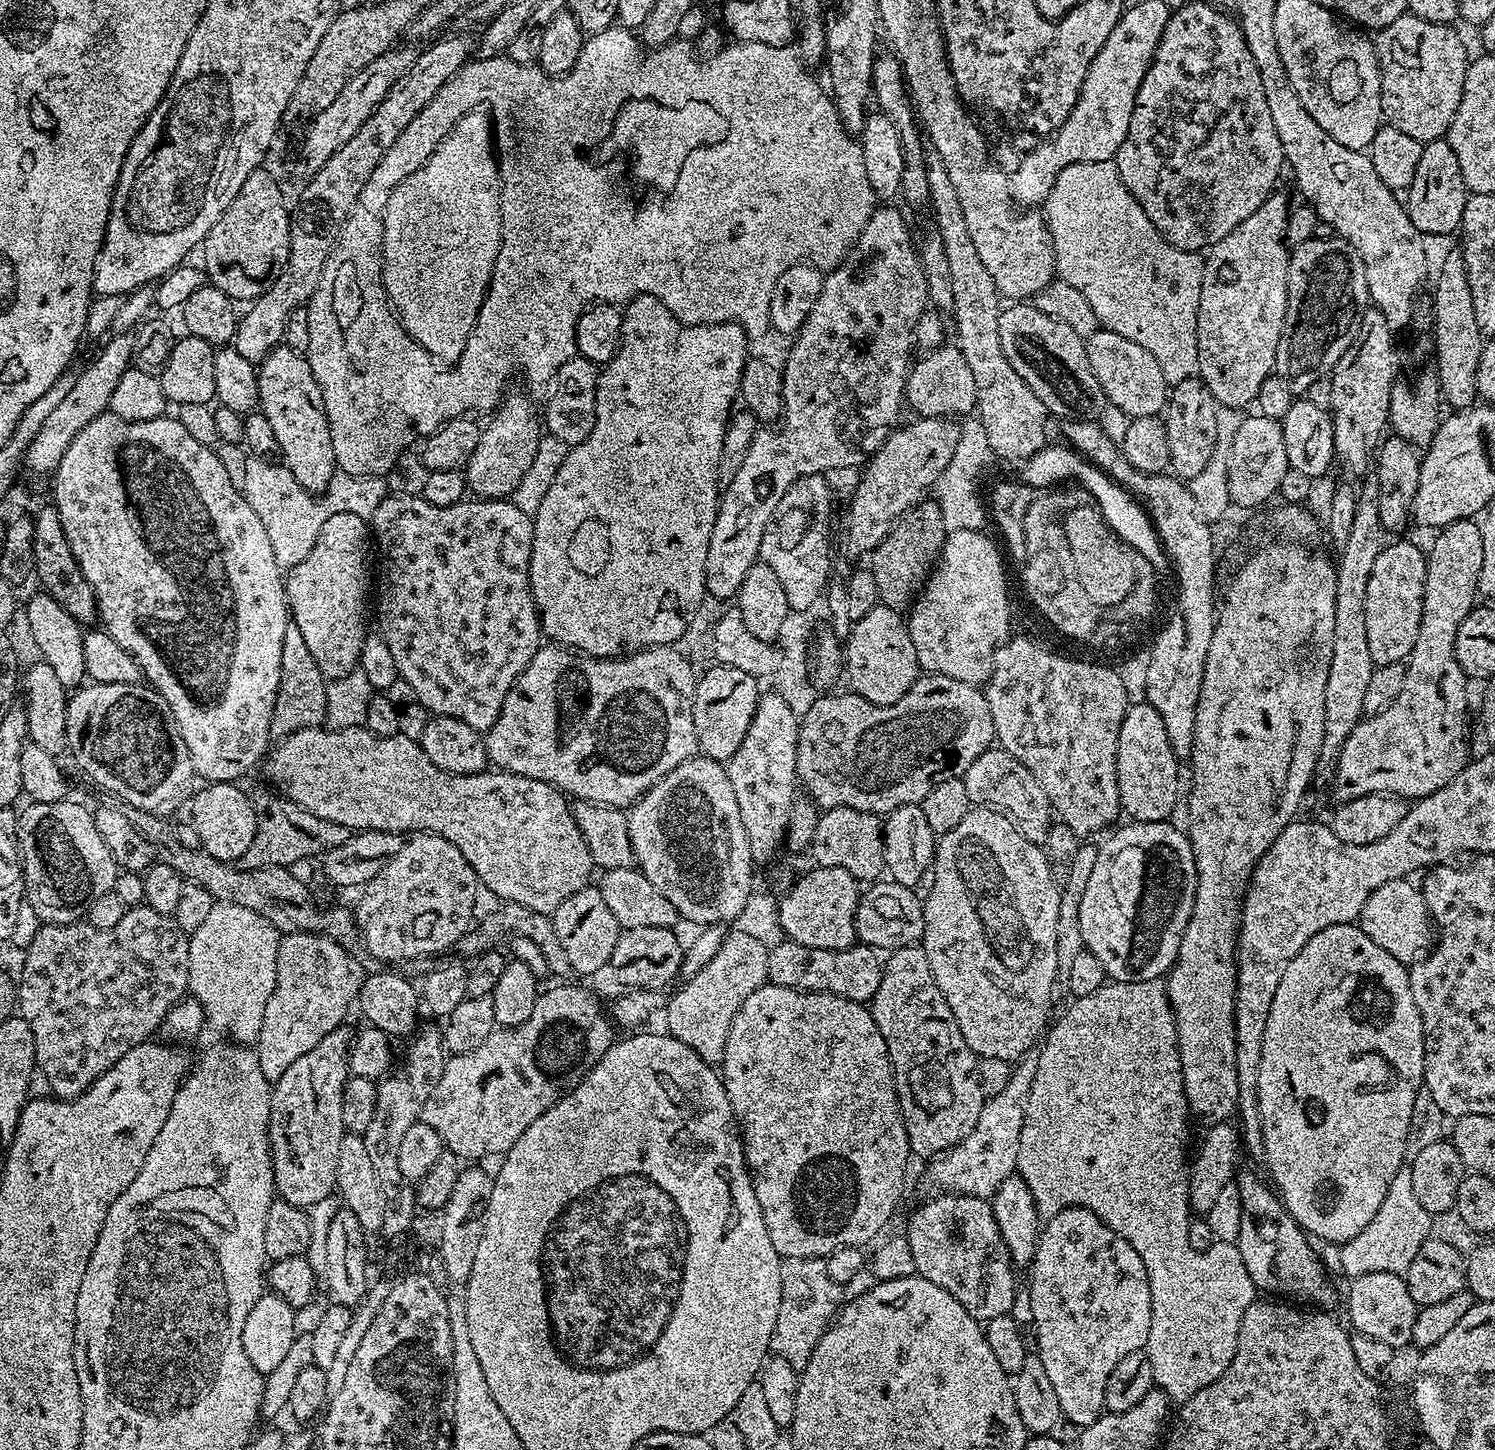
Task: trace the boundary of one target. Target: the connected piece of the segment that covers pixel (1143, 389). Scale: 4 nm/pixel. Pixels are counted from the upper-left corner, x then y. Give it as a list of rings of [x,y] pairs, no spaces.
[[[1108,328],[1087,336],[1086,343],[1090,366],[1108,393],[1109,404],[1126,410],[1132,417],[1160,416],[1167,409],[1170,385],[1162,366],[1158,366],[1158,358],[1150,350],[1142,350],[1138,342],[1130,342],[1130,338],[1122,338],[1122,334],[1114,334]]]

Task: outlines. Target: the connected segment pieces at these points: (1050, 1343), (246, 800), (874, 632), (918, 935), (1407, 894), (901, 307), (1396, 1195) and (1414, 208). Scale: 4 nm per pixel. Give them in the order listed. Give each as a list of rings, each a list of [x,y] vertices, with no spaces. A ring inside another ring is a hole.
[[[1067,1208],[1062,1210],[1058,1214],[1047,1217],[1045,1226],[1043,1225],[1040,1232],[1040,1241],[1036,1244],[1036,1254],[1032,1259],[1030,1265],[1030,1273],[1032,1272],[1032,1278],[1028,1282],[1028,1304],[1032,1307],[1032,1320],[1036,1323],[1036,1344],[1034,1340],[1034,1348],[1038,1355],[1042,1358],[1042,1366],[1046,1366],[1046,1375],[1050,1378],[1051,1384],[1054,1386],[1054,1391],[1058,1393],[1058,1406],[1062,1406],[1062,1417],[1065,1421],[1068,1420],[1072,1424],[1077,1424],[1077,1429],[1083,1430],[1091,1426],[1100,1416],[1106,1412],[1104,1406],[1104,1399],[1106,1398],[1106,1382],[1110,1382],[1110,1374],[1114,1374],[1114,1366],[1118,1366],[1118,1362],[1122,1362],[1122,1358],[1126,1358],[1126,1354],[1134,1354],[1141,1351],[1147,1345],[1148,1335],[1150,1334],[1150,1322],[1152,1321],[1152,1299],[1150,1298],[1150,1282],[1148,1281],[1148,1275],[1146,1274],[1146,1266],[1142,1262],[1142,1258],[1138,1258],[1138,1250],[1134,1250],[1134,1246],[1130,1246],[1130,1242],[1126,1242],[1126,1238],[1119,1236],[1116,1231],[1110,1226],[1103,1223],[1099,1216],[1094,1215],[1089,1208]]]
[[[208,782],[195,789],[190,801],[190,822],[201,838],[200,847],[219,860],[239,862],[250,842],[254,842],[256,815],[252,797],[247,791],[244,793],[240,786],[236,782]]]
[[[878,606],[874,610],[870,610],[870,614],[866,614],[866,618],[855,621],[852,625],[852,632],[846,637],[844,658],[846,680],[848,676],[849,682],[852,683],[849,684],[851,691],[875,704],[898,702],[898,698],[902,698],[902,694],[906,694],[906,690],[910,690],[910,686],[922,672],[905,617],[895,608]]]
[[[891,878],[881,879],[865,887],[856,907],[856,938],[859,943],[877,950],[919,945],[924,939],[924,901],[916,897],[913,889],[902,886]]]
[[[1411,879],[1386,882],[1386,886],[1378,886],[1366,898],[1366,906],[1362,906],[1358,926],[1386,954],[1394,954],[1398,962],[1406,966],[1411,965],[1417,958],[1423,957],[1429,951],[1434,940],[1434,925],[1428,914],[1428,907],[1424,901],[1423,891],[1412,885]]]
[[[880,206],[873,211],[862,234],[852,245],[851,252],[825,275],[822,294],[818,294],[818,302],[814,302],[814,310],[806,318],[806,322],[800,327],[794,339],[791,341],[792,349],[788,352],[788,361],[782,364],[782,375],[784,377],[784,410],[782,419],[778,426],[761,427],[754,434],[754,442],[750,442],[750,451],[747,452],[742,467],[738,474],[734,474],[734,482],[730,482],[728,488],[723,489],[720,506],[716,510],[716,521],[714,522],[714,534],[710,534],[710,546],[706,550],[706,578],[704,579],[704,590],[709,597],[716,600],[731,601],[736,595],[736,591],[742,586],[742,578],[750,571],[750,566],[757,564],[760,558],[760,547],[762,546],[762,533],[766,530],[766,522],[774,514],[774,506],[782,502],[782,494],[794,486],[794,482],[800,476],[815,476],[817,474],[831,473],[831,468],[856,468],[868,463],[873,454],[883,446],[885,440],[892,435],[897,427],[896,419],[900,416],[900,407],[903,409],[906,404],[906,385],[910,365],[913,363],[912,348],[916,344],[916,327],[918,322],[929,307],[928,286],[924,267],[920,261],[917,241],[912,241],[912,232],[908,229],[908,224],[904,221],[904,216],[896,206]]]
[[[1403,1164],[1383,1199],[1382,1206],[1370,1220],[1368,1226],[1361,1233],[1356,1234],[1344,1245],[1341,1245],[1340,1264],[1348,1275],[1355,1278],[1362,1274],[1394,1273],[1404,1275],[1414,1262],[1418,1250],[1431,1237],[1433,1215],[1419,1205],[1414,1195],[1414,1186],[1411,1185],[1411,1165]]]
[[[1447,139],[1435,140],[1423,145],[1421,157],[1414,173],[1413,182],[1406,189],[1406,207],[1410,222],[1425,237],[1448,236],[1459,229],[1464,220],[1469,190],[1462,178],[1462,169],[1458,164],[1458,156],[1454,154]]]

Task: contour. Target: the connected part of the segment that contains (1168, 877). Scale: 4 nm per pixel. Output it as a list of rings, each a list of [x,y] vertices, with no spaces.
[[[1162,820],[1145,824],[1128,822],[1125,828],[1119,828],[1104,845],[1099,845],[1090,882],[1086,882],[1086,894],[1082,894],[1082,911],[1078,914],[1082,942],[1086,951],[1102,962],[1102,970],[1109,981],[1159,980],[1176,963],[1182,934],[1194,910],[1198,874],[1192,842],[1183,827],[1175,828],[1172,822]]]

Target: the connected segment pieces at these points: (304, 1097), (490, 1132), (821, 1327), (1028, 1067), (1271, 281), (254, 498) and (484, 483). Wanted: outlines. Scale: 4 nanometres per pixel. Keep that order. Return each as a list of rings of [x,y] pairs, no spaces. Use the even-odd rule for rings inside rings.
[[[341,1026],[326,1034],[312,1050],[295,1059],[286,1072],[272,1084],[272,1105],[268,1123],[268,1142],[272,1150],[272,1169],[279,1199],[308,1209],[314,1202],[337,1191],[338,1156],[345,1135],[342,1122],[342,1090],[350,1075],[348,1053],[354,1039],[353,1029]]]
[[[560,982],[557,988],[541,991],[534,1002],[530,1018],[513,1028],[497,1027],[482,1046],[472,1052],[458,1052],[444,1061],[442,1078],[426,1098],[419,1123],[434,1126],[444,1140],[447,1151],[458,1154],[465,1162],[480,1162],[484,1155],[506,1154],[526,1134],[526,1130],[546,1110],[553,1108],[584,1081],[589,1070],[610,1050],[614,1043],[614,1025],[600,1000],[580,984]]]
[[[783,1257],[780,1262],[782,1274],[782,1302],[778,1306],[778,1322],[772,1335],[771,1355],[786,1358],[798,1370],[804,1369],[814,1354],[814,1346],[826,1334],[836,1319],[844,1299],[844,1285],[839,1284],[827,1269],[827,1259]]]
[[[1033,1050],[1015,1061],[1005,1089],[985,1099],[982,1114],[978,1114],[978,1126],[974,1126],[962,1142],[929,1163],[926,1182],[936,1188],[934,1190],[989,1199],[1015,1173],[1026,1106],[1030,1102],[1034,1074],[1038,1074],[1039,1057],[1039,1051]]]
[[[1280,190],[1273,191],[1272,195],[1266,198],[1266,202],[1262,202],[1262,206],[1258,206],[1258,210],[1254,210],[1254,214],[1250,214],[1250,218],[1246,218],[1246,222],[1234,226],[1234,230],[1230,230],[1230,234],[1226,234],[1226,238],[1222,238],[1217,244],[1207,249],[1202,290],[1198,298],[1198,330],[1196,331],[1198,334],[1198,375],[1203,380],[1204,385],[1210,390],[1210,394],[1214,394],[1217,405],[1226,408],[1247,409],[1247,404],[1251,405],[1255,401],[1262,382],[1266,382],[1266,378],[1273,375],[1275,368],[1272,367],[1277,367],[1276,355],[1278,354],[1280,339],[1284,333],[1284,319],[1288,309],[1288,257],[1290,255],[1290,244],[1287,238],[1287,224],[1289,213],[1290,203],[1288,204],[1287,198],[1280,193]]]
[[[251,454],[246,456],[243,488],[246,502],[254,506],[254,514],[258,514],[258,519],[270,538],[274,558],[281,570],[287,569],[290,564],[288,536],[292,540],[311,541],[318,534],[318,530],[322,530],[322,522],[326,522],[330,514],[358,514],[358,518],[371,521],[374,510],[378,510],[378,505],[390,492],[385,477],[374,474],[346,474],[338,470],[330,478],[324,492],[313,494],[295,482],[290,483],[288,470],[283,463],[259,460]]]
[[[509,391],[491,413],[492,421],[481,427],[478,446],[470,454],[462,471],[468,482],[468,492],[480,498],[511,497],[519,482],[533,465],[542,435],[542,420],[538,408],[528,396]]]

